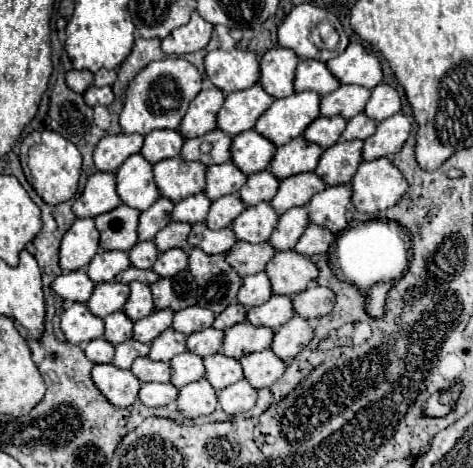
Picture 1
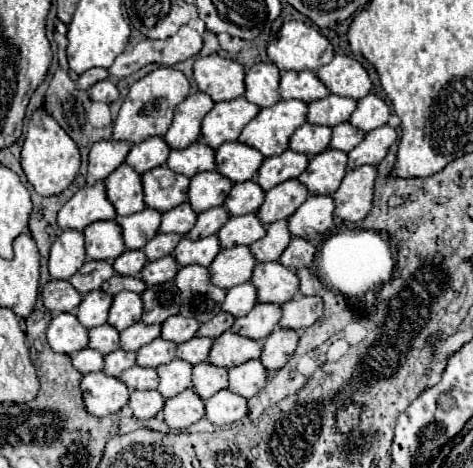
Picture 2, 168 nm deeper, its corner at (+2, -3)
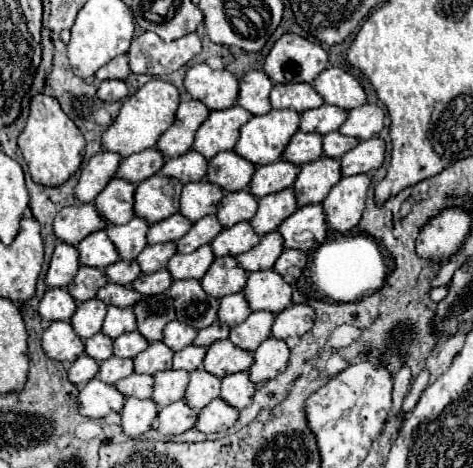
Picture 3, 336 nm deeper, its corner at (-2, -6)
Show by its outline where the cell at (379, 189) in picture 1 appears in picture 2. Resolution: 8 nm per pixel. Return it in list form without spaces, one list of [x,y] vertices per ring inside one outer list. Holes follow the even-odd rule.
[[[365,165],[347,171],[339,189],[333,193],[335,215],[343,221],[361,221],[373,209],[373,187],[377,179],[377,167]]]

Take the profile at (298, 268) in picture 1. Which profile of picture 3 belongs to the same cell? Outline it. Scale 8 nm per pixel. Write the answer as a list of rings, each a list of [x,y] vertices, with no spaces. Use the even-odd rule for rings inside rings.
[[[273,270],[251,272],[243,292],[251,310],[277,314],[291,304],[291,286]]]

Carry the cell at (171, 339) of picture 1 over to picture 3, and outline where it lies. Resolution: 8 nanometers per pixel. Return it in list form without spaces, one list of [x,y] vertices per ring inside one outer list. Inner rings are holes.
[[[151,342],[147,350],[143,350],[139,356],[133,358],[135,372],[137,374],[155,374],[159,370],[171,368],[173,350],[167,348],[163,342]]]

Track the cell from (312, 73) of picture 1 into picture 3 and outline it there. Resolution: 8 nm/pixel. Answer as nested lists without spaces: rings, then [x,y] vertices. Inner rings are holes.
[[[275,84],[271,90],[273,108],[291,108],[299,114],[305,110],[319,108],[323,98],[313,90],[311,84]]]

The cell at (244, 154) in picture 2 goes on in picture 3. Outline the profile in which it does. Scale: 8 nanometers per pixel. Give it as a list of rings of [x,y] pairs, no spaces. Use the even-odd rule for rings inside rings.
[[[219,152],[213,160],[209,160],[205,178],[221,186],[225,192],[237,192],[249,186],[253,172],[255,172],[255,166],[249,160],[241,158],[239,154]]]

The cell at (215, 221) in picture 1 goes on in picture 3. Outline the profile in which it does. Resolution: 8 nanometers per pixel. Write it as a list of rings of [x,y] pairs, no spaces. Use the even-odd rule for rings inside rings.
[[[205,216],[199,222],[195,222],[191,226],[191,230],[177,242],[177,250],[181,254],[189,254],[189,252],[197,250],[199,246],[209,244],[221,230],[223,230],[223,226],[219,224],[219,220],[215,216]]]

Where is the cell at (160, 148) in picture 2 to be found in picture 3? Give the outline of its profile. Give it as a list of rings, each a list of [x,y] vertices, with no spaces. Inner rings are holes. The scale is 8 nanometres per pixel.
[[[149,148],[149,150],[131,154],[129,158],[121,160],[121,164],[115,172],[115,178],[121,178],[131,184],[139,184],[139,182],[147,180],[149,176],[159,174],[163,162],[165,162],[165,158],[161,156],[161,152],[155,148]]]

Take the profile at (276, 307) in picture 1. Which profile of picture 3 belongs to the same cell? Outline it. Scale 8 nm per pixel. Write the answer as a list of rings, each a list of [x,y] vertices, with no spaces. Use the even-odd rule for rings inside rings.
[[[251,312],[249,318],[231,328],[231,334],[229,334],[229,340],[237,346],[237,348],[243,348],[247,352],[253,352],[257,350],[257,346],[267,340],[271,336],[271,326],[273,326],[273,314],[271,312]]]

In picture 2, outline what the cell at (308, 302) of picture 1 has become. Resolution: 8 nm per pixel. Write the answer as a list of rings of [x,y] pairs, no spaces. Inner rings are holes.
[[[297,295],[283,305],[283,317],[279,325],[289,329],[311,327],[321,315],[323,315],[323,299],[319,295],[311,295],[311,297]]]

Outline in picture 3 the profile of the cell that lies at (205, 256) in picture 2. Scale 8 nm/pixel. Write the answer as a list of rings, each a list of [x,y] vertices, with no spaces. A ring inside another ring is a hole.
[[[201,246],[191,254],[175,254],[169,260],[167,270],[173,280],[191,280],[191,278],[201,280],[213,260],[215,256],[211,252],[211,246]]]

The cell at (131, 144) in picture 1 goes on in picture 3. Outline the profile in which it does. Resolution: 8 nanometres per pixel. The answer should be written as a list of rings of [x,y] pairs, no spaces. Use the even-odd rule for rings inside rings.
[[[97,152],[87,166],[81,170],[79,182],[73,190],[73,196],[77,202],[91,202],[95,196],[107,186],[107,182],[115,176],[115,170],[121,162],[121,156],[115,152]]]

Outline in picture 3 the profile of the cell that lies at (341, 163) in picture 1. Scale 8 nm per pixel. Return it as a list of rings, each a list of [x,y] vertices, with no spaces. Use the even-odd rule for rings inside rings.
[[[327,156],[301,166],[301,172],[293,184],[297,206],[321,204],[329,190],[339,182],[341,168],[339,162]]]

